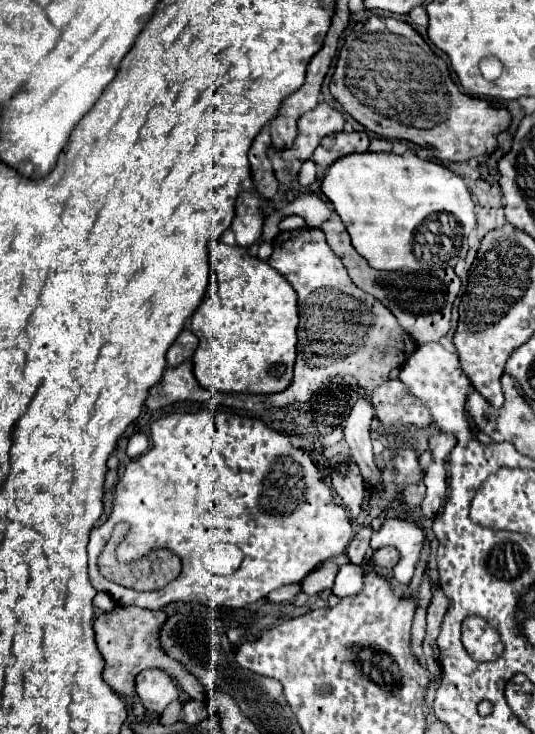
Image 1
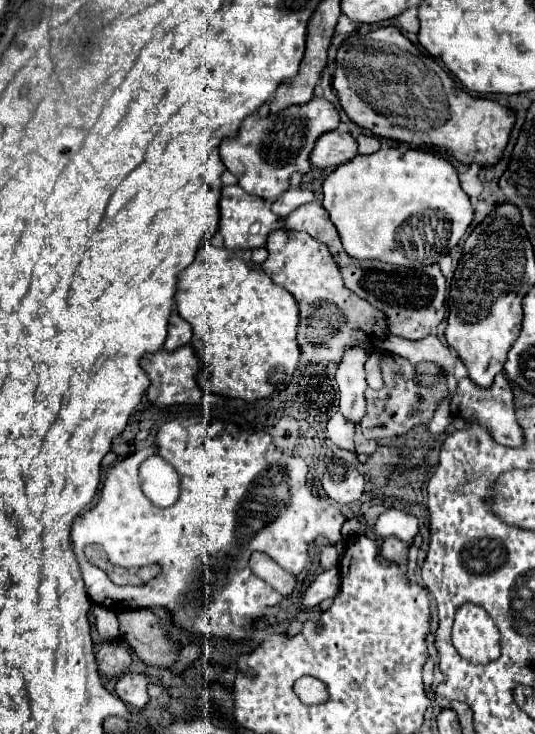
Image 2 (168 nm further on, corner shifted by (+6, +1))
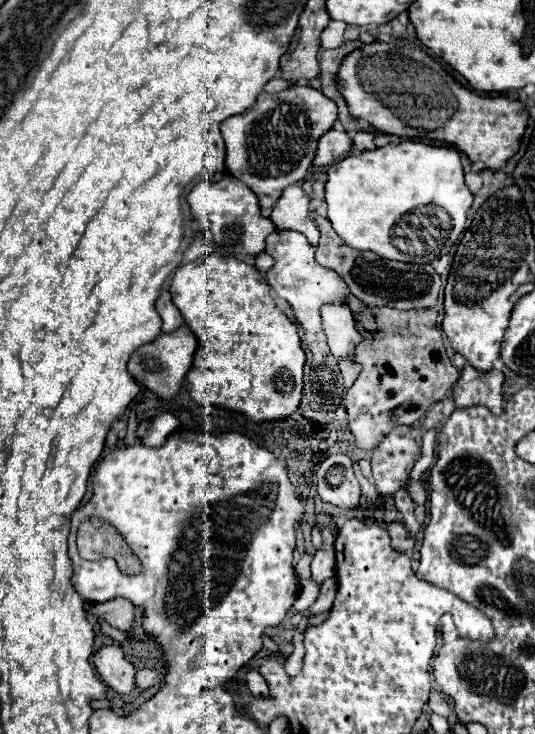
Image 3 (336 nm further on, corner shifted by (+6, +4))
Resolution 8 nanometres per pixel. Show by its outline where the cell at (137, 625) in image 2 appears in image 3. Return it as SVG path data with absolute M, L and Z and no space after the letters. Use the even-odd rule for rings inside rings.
M113 598L109 602L101 602L101 604L87 604L87 612L91 612L93 616L101 616L105 618L113 628L121 630L121 632L129 632L133 628L133 604L125 598Z

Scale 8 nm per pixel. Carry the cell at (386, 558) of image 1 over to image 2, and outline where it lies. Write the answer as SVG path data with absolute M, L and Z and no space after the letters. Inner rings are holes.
M387 537L387 539L383 541L383 545L381 545L381 555L383 555L383 559L387 559L387 561L391 561L391 563L397 563L397 565L405 563L405 561L403 561L403 555L407 555L407 551L409 551L407 543L403 543L403 541L397 539L397 537Z

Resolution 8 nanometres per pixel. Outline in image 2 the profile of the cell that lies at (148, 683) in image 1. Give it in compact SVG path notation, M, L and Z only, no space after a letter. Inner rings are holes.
M123 673L121 677L117 677L115 693L127 705L143 709L147 705L147 701L149 701L147 683L149 683L149 679L145 675L141 675L141 673Z

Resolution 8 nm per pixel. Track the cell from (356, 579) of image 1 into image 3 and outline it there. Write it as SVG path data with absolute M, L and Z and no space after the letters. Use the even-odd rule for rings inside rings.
M313 578L303 580L303 582L301 582L301 588L299 588L299 594L297 594L297 598L295 598L293 608L295 608L297 612L309 610L311 604L317 600L319 590L321 590L321 582L315 582Z

